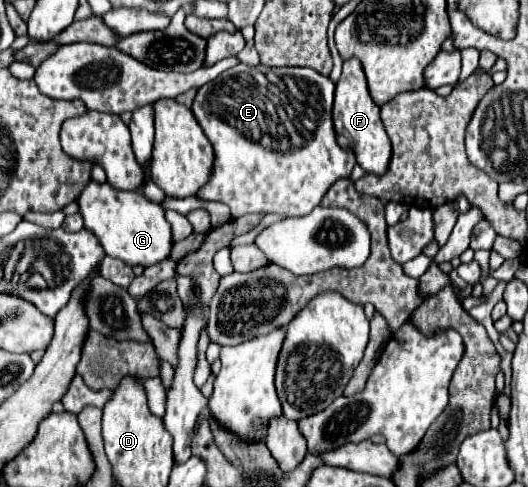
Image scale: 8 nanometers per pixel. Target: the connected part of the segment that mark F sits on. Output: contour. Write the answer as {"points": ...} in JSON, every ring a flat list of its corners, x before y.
{"points":[[346,59,342,77,336,83,336,99,334,99,334,129,338,135,338,143,342,147,352,147,358,165,368,173,382,173,390,161,390,139,380,121,380,107,370,97,366,75,362,71,362,63,358,59]]}

